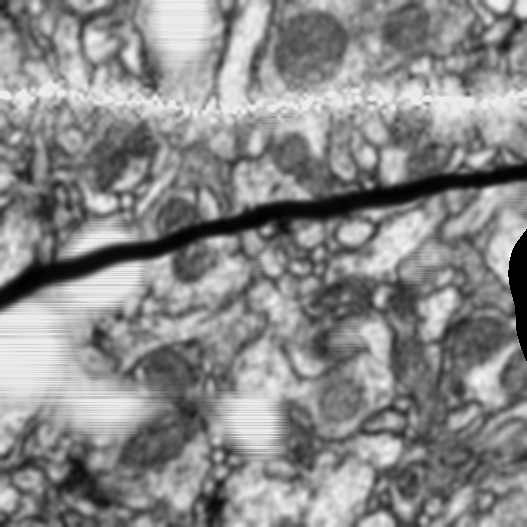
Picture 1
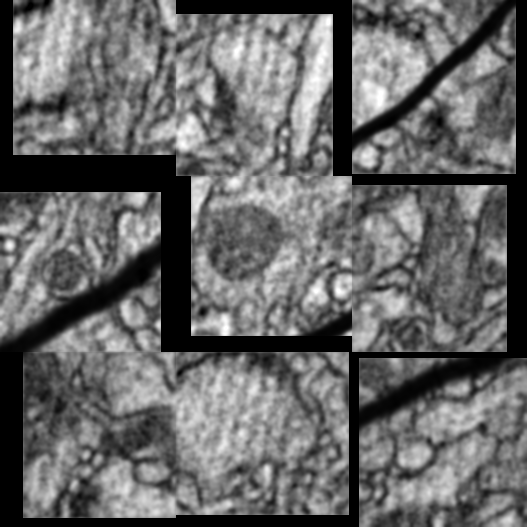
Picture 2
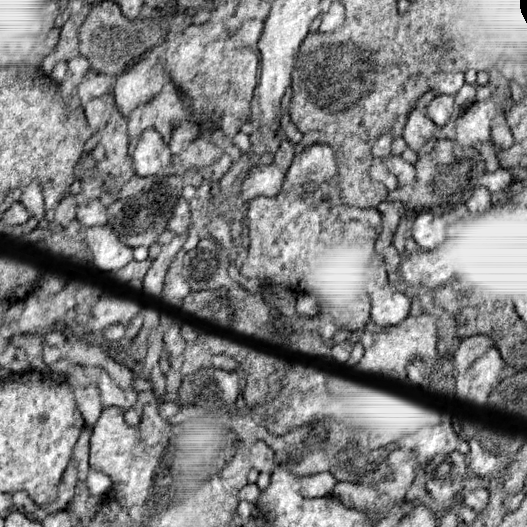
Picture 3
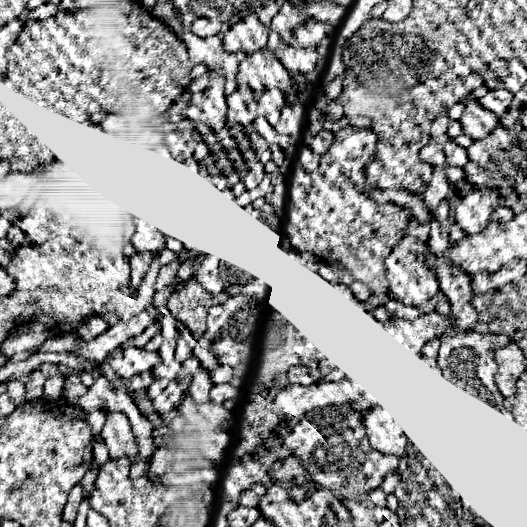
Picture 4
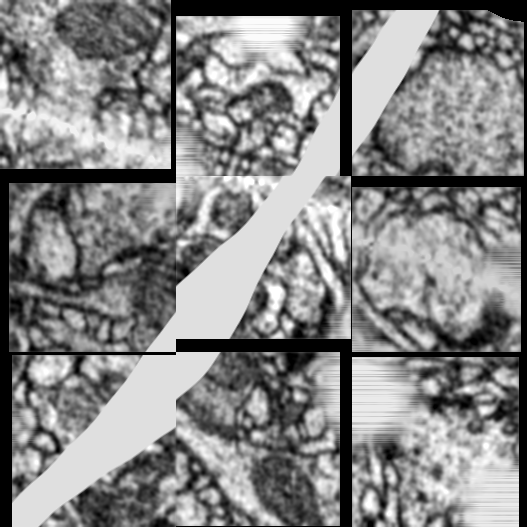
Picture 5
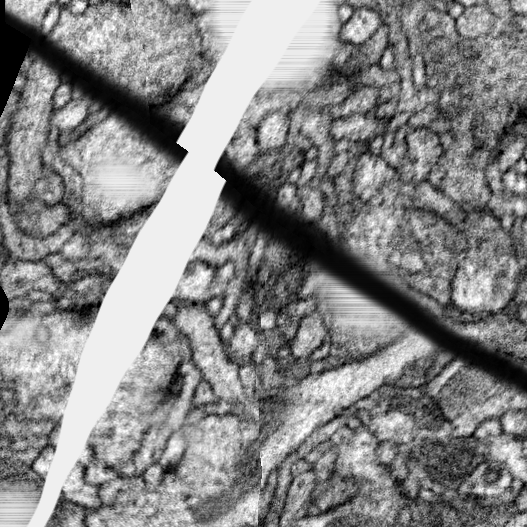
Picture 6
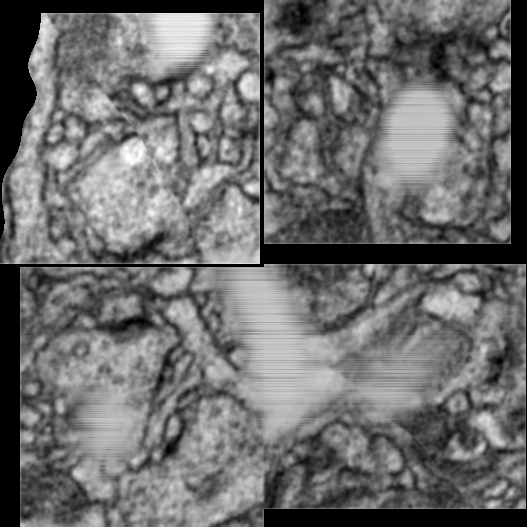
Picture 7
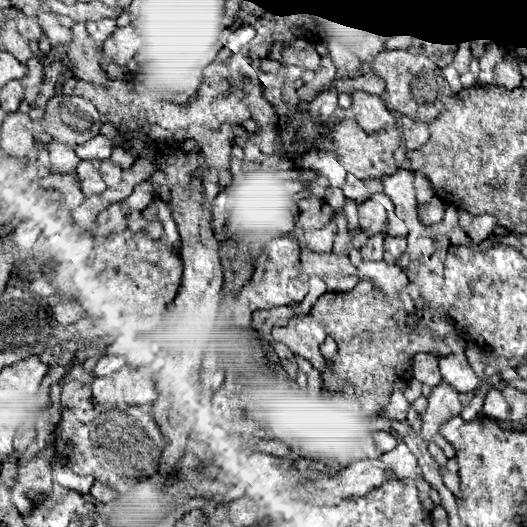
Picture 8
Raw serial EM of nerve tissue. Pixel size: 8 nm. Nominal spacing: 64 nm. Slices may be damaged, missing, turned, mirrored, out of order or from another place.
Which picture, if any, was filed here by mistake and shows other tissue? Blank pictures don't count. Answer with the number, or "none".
none

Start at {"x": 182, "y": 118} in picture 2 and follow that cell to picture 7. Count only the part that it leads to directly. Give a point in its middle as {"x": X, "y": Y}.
{"x": 250, "y": 88}

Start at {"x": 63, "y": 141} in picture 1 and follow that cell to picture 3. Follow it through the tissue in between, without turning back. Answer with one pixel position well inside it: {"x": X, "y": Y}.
{"x": 93, "y": 216}

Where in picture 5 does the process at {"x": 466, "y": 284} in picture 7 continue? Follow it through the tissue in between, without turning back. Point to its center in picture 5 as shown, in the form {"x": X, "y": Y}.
{"x": 39, "y": 340}

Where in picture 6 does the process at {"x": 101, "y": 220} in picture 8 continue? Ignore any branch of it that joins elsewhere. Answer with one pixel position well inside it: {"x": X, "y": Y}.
{"x": 514, "y": 183}

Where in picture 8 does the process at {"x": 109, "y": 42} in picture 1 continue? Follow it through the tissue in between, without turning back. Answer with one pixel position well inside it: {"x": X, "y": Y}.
{"x": 369, "y": 110}

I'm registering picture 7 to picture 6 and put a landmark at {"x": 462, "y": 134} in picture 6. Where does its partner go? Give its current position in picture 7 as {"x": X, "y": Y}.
{"x": 423, "y": 66}

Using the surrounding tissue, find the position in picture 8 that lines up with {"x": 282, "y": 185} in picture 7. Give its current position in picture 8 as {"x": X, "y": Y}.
{"x": 299, "y": 308}

